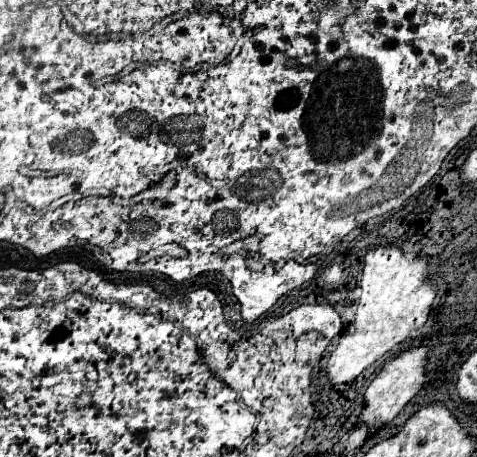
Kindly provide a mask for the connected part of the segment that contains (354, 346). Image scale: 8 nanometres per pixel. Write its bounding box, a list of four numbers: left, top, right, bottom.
[326,247,436,387]

